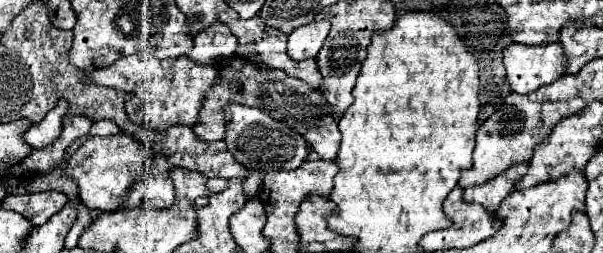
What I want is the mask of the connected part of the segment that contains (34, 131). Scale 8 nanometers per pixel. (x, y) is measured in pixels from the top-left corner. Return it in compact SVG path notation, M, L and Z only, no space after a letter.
M59 101L59 105L55 109L51 109L51 113L45 115L45 121L41 125L31 125L25 135L23 141L33 147L33 149L43 149L51 143L55 143L55 139L59 139L61 135L61 119L65 115L65 101Z

